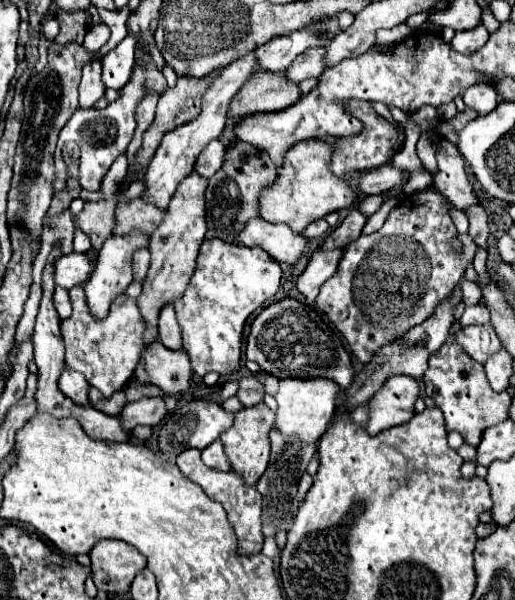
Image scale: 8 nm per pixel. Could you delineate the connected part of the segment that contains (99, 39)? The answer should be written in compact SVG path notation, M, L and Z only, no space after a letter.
M97 24L97 26L89 28L83 44L85 44L87 52L97 52L107 40L109 40L109 28L105 24Z

